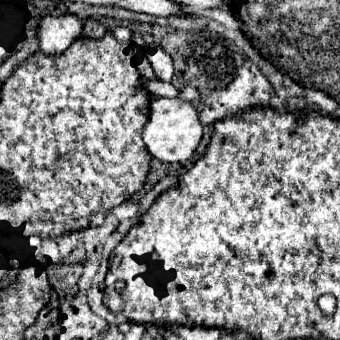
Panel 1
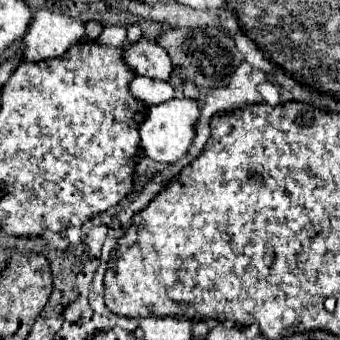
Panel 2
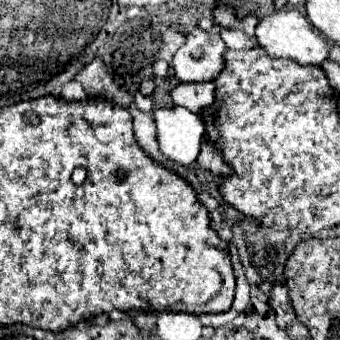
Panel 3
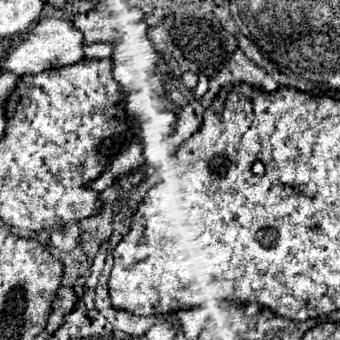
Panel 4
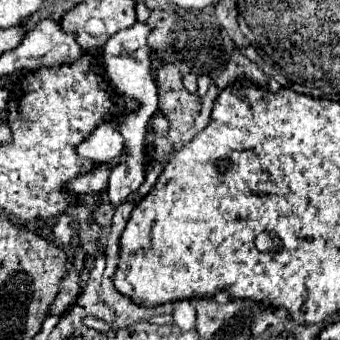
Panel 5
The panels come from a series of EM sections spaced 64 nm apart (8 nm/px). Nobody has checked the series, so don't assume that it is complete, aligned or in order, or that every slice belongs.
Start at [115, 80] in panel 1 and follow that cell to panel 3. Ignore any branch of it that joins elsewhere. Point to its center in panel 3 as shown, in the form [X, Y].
[293, 166]

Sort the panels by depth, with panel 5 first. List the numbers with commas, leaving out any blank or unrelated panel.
5, 4, 3, 2, 1

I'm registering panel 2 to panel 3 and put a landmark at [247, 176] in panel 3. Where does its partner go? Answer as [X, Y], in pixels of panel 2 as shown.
[92, 176]

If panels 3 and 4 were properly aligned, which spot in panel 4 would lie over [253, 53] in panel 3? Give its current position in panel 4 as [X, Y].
[87, 58]

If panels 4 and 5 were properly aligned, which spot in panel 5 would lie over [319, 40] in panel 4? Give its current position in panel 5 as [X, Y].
[320, 45]

